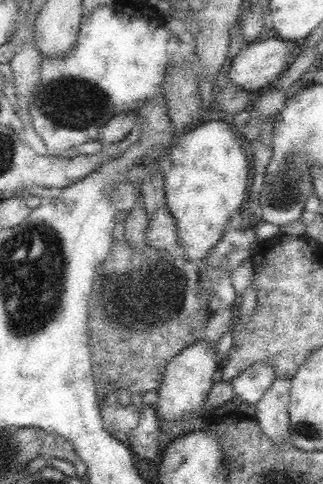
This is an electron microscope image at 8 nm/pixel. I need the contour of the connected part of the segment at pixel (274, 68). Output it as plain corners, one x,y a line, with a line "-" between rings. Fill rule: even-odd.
279,38
245,44
232,59
228,72
231,82
254,93
276,83
289,67
287,55
291,54
295,45
294,42
283,42

